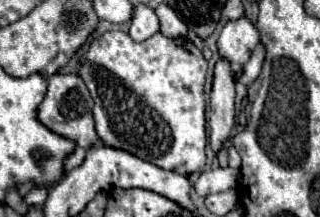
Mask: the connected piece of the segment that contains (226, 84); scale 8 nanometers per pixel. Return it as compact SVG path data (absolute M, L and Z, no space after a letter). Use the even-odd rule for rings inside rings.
M221 57L215 63L213 89L211 89L211 113L209 113L209 129L211 129L211 149L217 153L225 147L233 121L235 121L235 81L231 73L231 63Z

